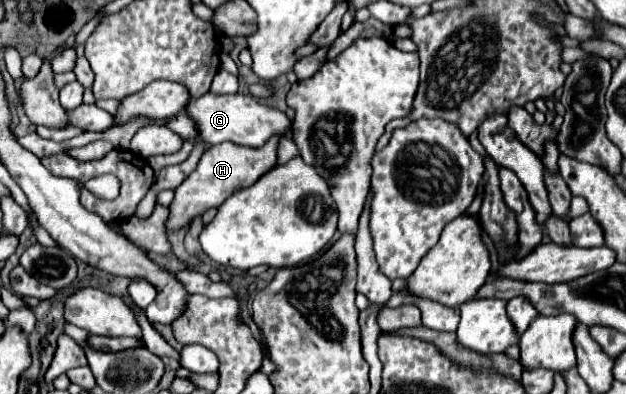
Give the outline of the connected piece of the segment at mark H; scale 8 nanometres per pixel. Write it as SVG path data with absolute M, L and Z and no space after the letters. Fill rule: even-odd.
M269 139L269 143L265 143L261 149L241 147L235 143L211 145L199 159L195 171L175 189L175 197L169 205L169 217L165 221L165 231L173 233L191 225L191 221L203 215L203 211L219 207L231 195L231 191L255 183L275 163L277 163L277 139Z

